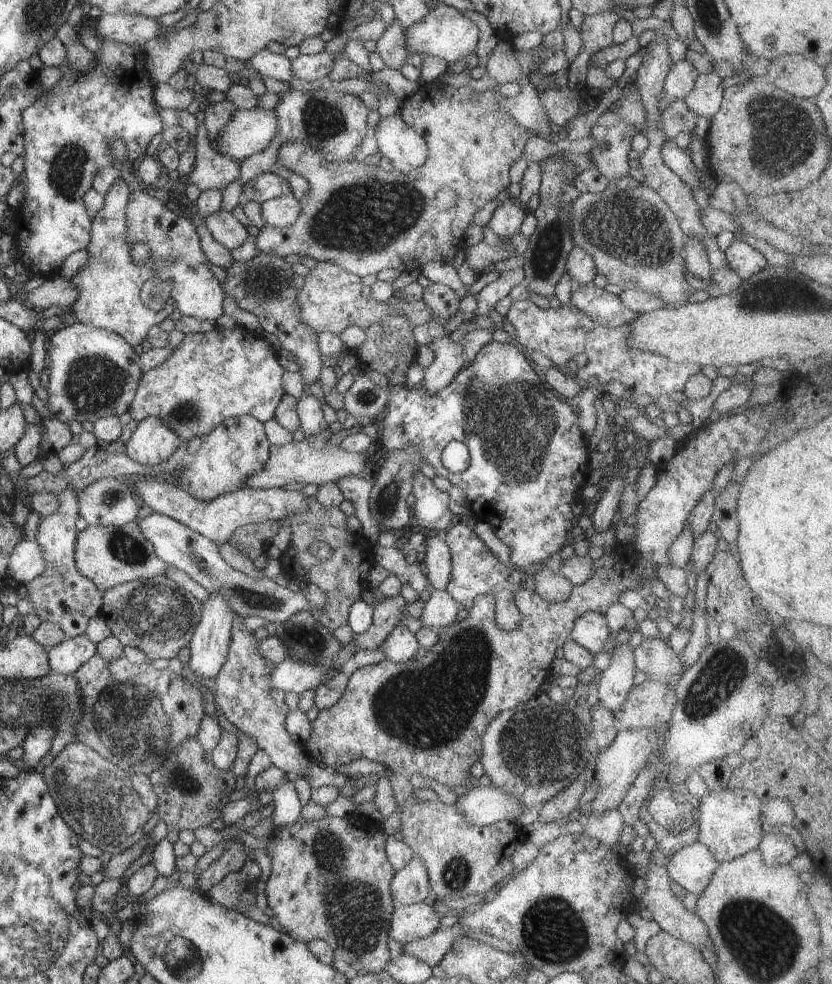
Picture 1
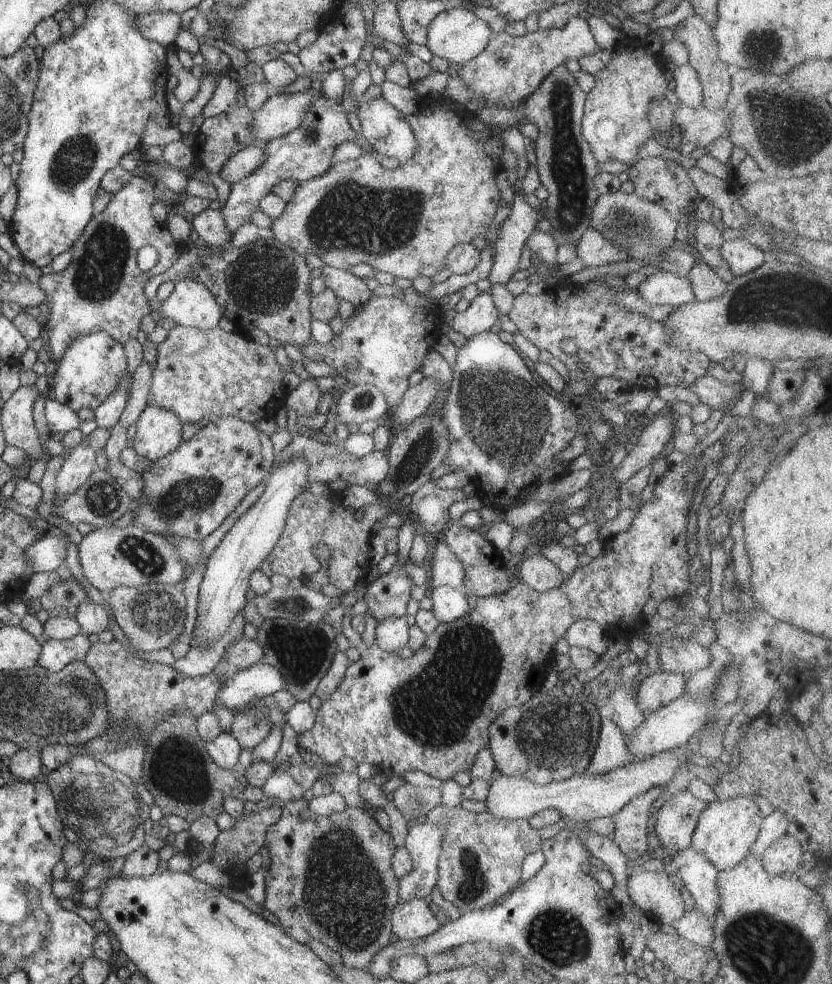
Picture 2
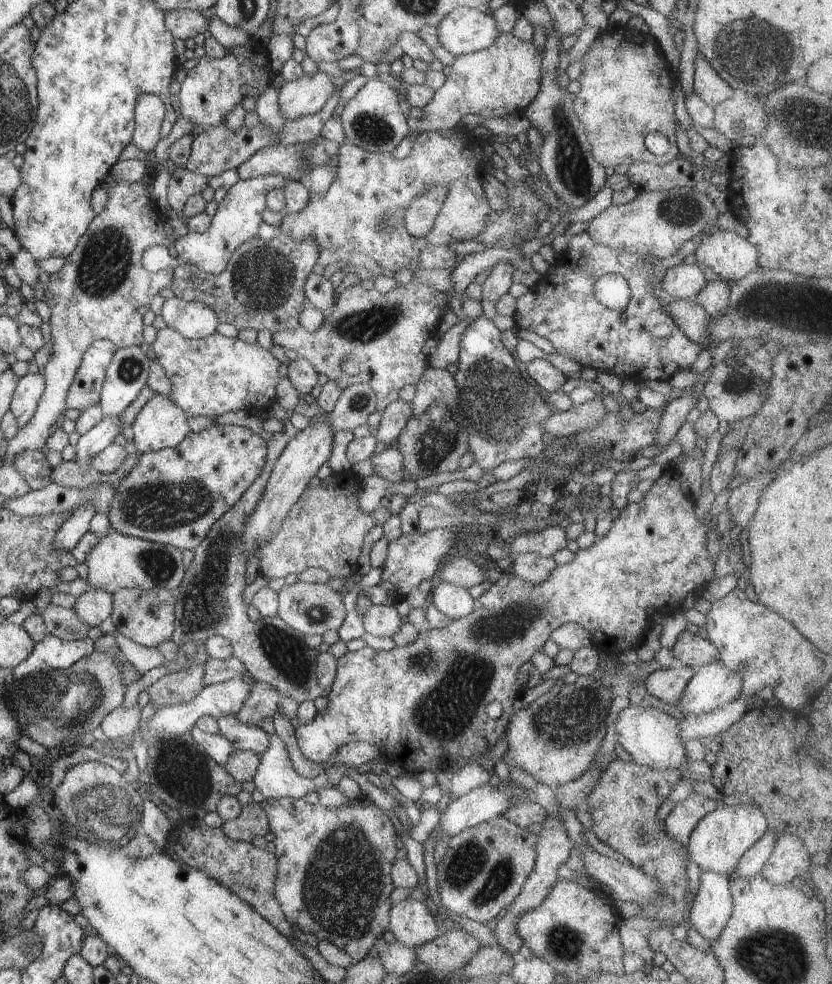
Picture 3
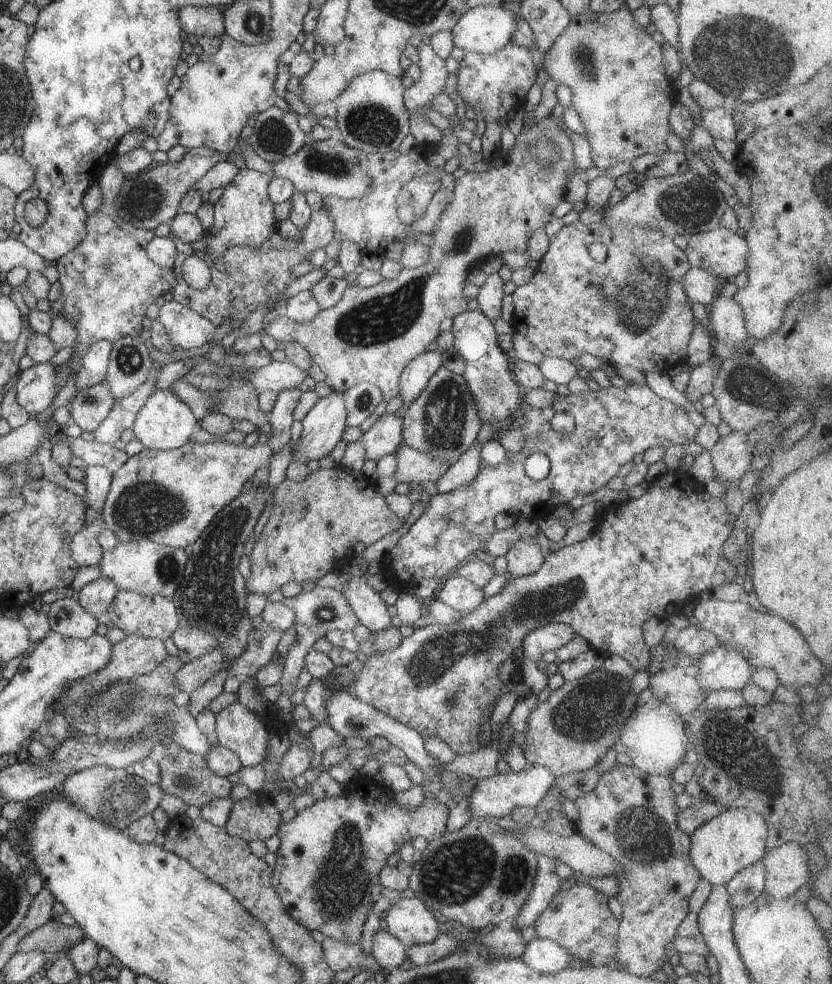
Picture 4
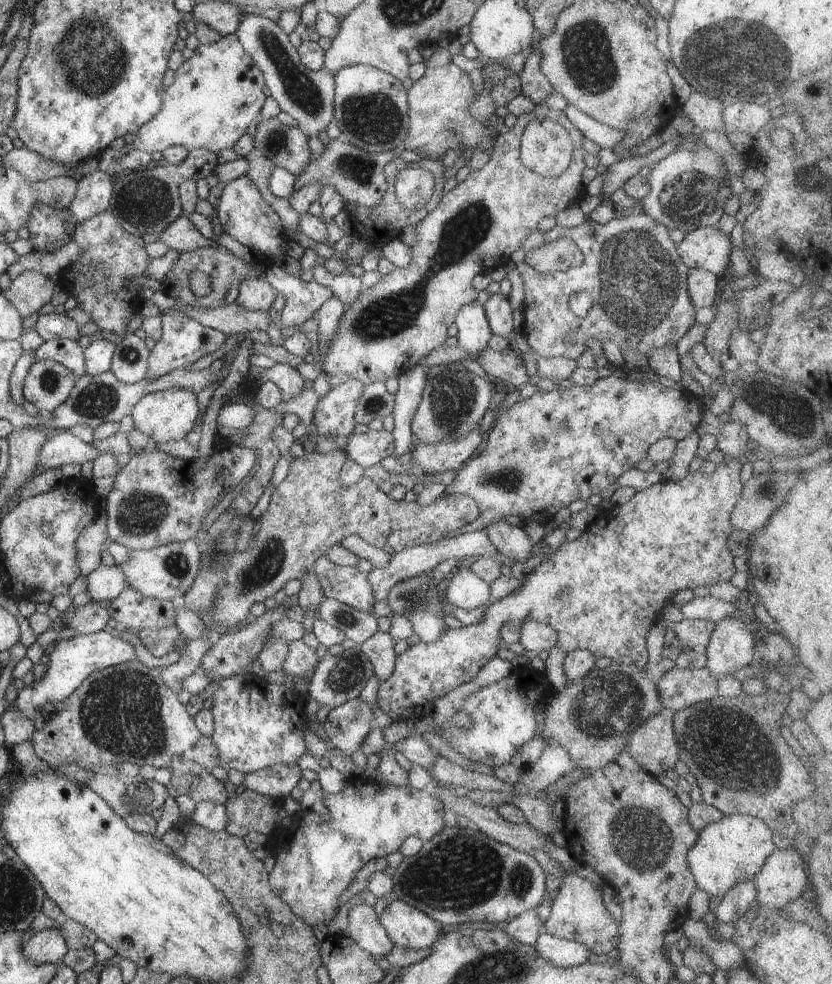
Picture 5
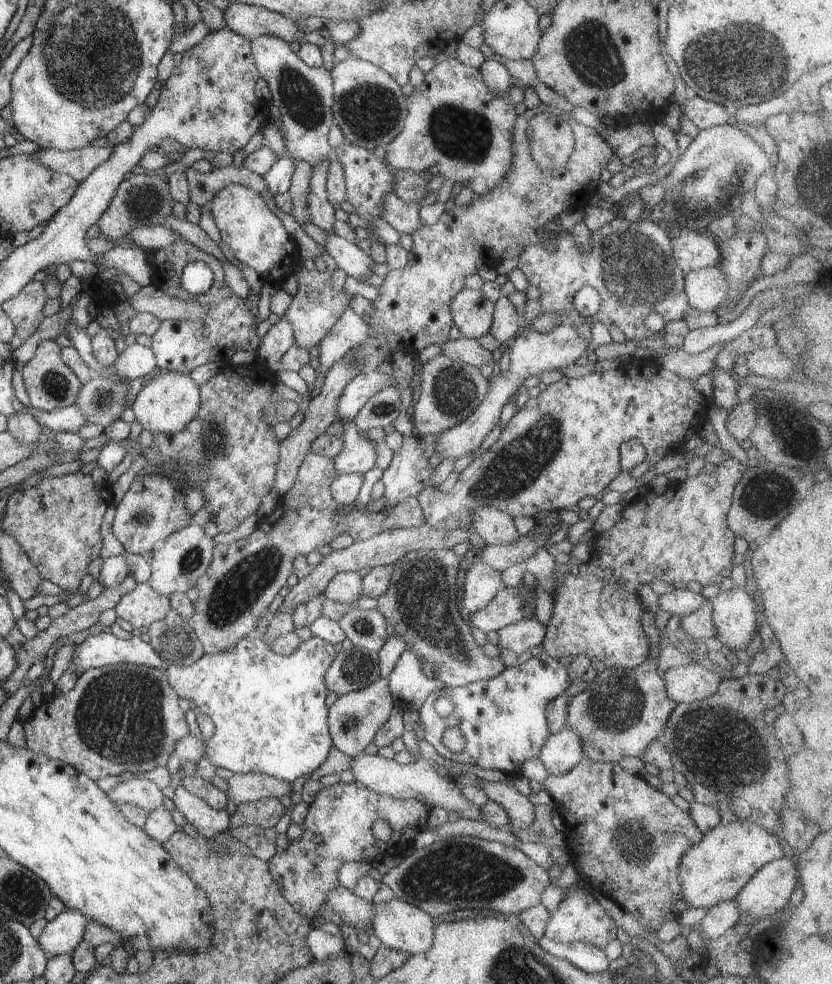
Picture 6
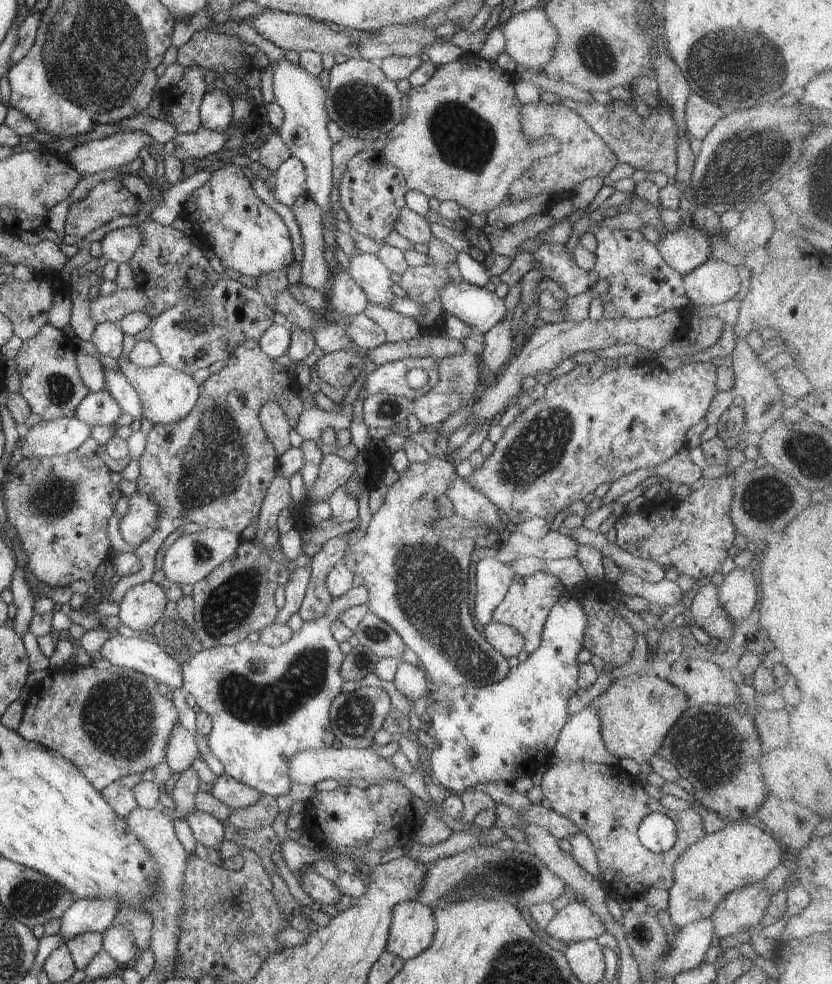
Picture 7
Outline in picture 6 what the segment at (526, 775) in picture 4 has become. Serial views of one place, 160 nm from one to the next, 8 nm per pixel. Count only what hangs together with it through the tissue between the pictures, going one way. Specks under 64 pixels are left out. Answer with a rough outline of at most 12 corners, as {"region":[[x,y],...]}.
{"region":[[564,728],[538,757],[550,775],[570,772],[584,757],[581,738]]}

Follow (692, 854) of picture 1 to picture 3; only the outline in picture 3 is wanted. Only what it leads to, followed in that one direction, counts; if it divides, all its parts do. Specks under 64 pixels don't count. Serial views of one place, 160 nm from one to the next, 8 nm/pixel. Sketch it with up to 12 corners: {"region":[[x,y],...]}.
{"region":[[700,872],[692,926],[718,940],[733,912],[730,880]]}

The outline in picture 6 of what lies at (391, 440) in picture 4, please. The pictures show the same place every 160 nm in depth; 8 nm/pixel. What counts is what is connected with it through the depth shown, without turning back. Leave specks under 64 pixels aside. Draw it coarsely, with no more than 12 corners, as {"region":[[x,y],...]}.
{"region":[[344,423],[343,447],[335,456],[337,476],[374,468],[376,445]]}

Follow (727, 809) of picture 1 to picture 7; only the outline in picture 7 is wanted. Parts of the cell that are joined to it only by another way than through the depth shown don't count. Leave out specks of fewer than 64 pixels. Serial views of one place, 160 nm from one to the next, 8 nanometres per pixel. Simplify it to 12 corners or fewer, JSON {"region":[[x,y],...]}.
{"region":[[729,822],[675,862],[678,927],[712,916],[727,894],[782,859],[763,827]]}

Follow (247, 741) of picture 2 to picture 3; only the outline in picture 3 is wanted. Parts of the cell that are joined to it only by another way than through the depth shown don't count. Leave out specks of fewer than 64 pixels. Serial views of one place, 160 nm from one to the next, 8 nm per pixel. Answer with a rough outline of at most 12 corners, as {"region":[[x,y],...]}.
{"region":[[263,681],[251,684],[236,718],[259,726],[276,714],[282,694]]}

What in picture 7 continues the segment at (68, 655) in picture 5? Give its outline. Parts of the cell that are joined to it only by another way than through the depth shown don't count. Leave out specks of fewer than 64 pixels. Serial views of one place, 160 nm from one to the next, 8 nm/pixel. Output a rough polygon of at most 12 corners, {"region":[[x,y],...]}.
{"region":[[110,636],[99,650],[118,670],[147,674],[171,690],[182,671],[148,636]]}

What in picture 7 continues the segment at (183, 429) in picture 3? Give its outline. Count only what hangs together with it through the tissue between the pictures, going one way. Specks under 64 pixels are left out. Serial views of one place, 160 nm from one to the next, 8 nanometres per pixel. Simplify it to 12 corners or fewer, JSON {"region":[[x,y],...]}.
{"region":[[120,355],[141,418],[171,425],[199,397],[192,375],[160,362],[139,367]]}

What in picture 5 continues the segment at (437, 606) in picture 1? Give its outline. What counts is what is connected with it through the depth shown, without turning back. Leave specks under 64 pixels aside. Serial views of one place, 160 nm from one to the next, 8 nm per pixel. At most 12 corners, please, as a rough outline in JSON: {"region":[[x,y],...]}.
{"region":[[458,567],[443,591],[446,604],[465,610],[487,606],[490,586]]}

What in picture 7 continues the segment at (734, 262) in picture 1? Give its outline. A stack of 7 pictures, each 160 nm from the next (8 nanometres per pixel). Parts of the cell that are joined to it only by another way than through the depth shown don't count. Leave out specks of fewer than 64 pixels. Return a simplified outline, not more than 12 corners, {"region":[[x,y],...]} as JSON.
{"region":[[689,222],[661,234],[662,258],[682,276],[713,253]]}

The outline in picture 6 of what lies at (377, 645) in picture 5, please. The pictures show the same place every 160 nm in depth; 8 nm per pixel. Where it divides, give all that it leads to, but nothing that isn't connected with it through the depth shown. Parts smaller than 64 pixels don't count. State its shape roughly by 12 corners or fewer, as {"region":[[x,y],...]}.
{"region":[[389,677],[338,697],[333,747],[351,757],[374,743],[395,702]]}

